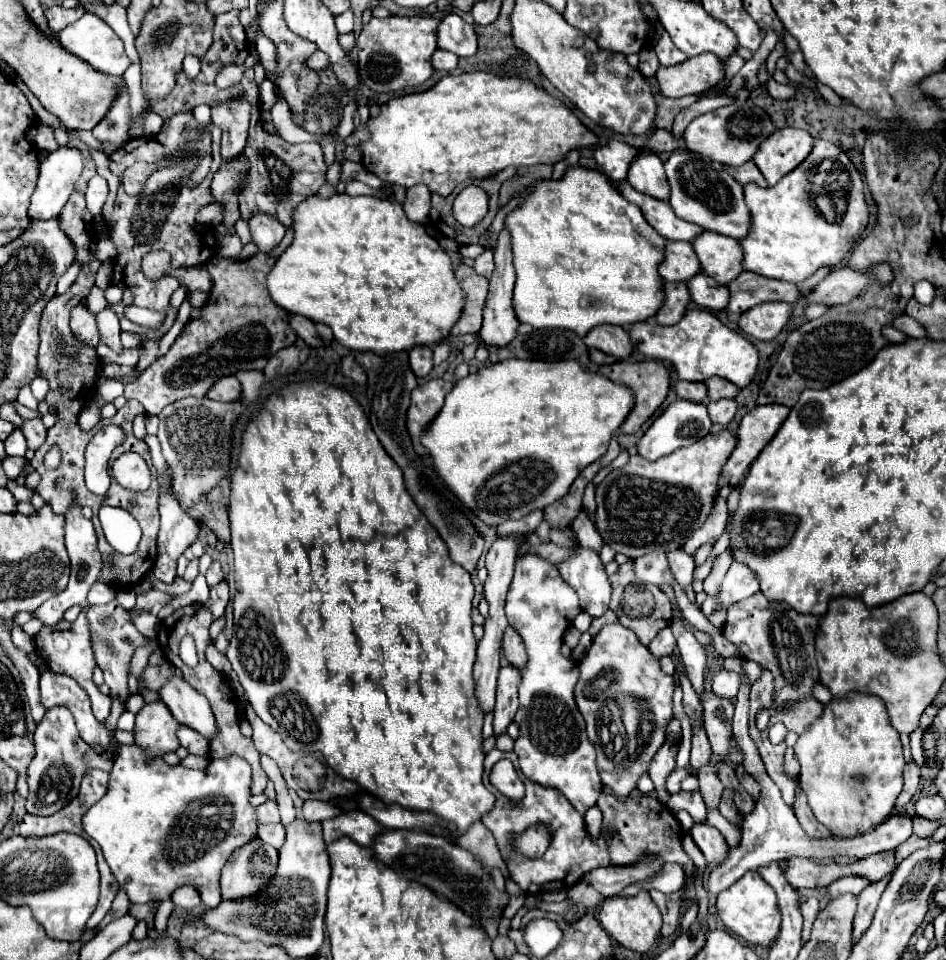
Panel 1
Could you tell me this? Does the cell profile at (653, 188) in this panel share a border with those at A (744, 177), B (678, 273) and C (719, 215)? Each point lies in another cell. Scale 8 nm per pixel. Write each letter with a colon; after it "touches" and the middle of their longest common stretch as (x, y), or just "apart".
A: apart
B: apart
C: touches (667, 181)

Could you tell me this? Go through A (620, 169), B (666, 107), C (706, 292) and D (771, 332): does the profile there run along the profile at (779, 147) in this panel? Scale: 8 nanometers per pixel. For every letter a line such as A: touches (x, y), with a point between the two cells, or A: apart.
A: apart
B: apart
C: apart
D: apart

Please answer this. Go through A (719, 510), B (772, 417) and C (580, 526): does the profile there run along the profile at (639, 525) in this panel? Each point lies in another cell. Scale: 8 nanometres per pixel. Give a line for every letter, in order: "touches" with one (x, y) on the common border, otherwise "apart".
A: touches (702, 523)
B: touches (726, 463)
C: touches (598, 533)

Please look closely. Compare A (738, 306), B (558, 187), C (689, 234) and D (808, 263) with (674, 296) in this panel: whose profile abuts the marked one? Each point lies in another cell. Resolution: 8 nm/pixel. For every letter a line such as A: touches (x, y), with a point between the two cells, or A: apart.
A: apart
B: touches (663, 300)
C: apart
D: apart

